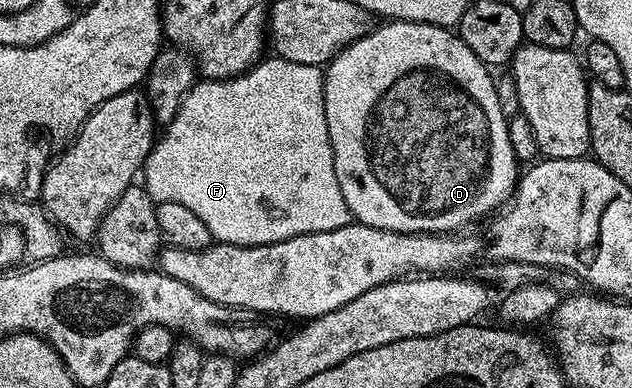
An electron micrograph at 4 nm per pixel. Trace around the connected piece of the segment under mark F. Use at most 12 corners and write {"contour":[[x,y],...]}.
{"contour":[[321,66],[200,79],[144,161],[225,245],[350,214]]}

